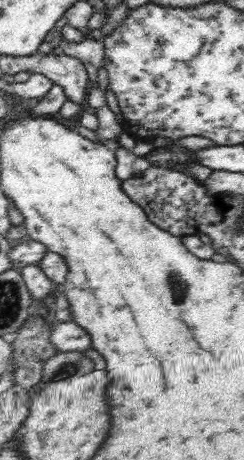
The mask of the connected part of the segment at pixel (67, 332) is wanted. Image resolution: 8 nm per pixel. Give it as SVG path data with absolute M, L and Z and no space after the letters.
M59 321L54 325L50 341L60 353L86 351L92 347L92 339L90 339L88 331L72 321Z

